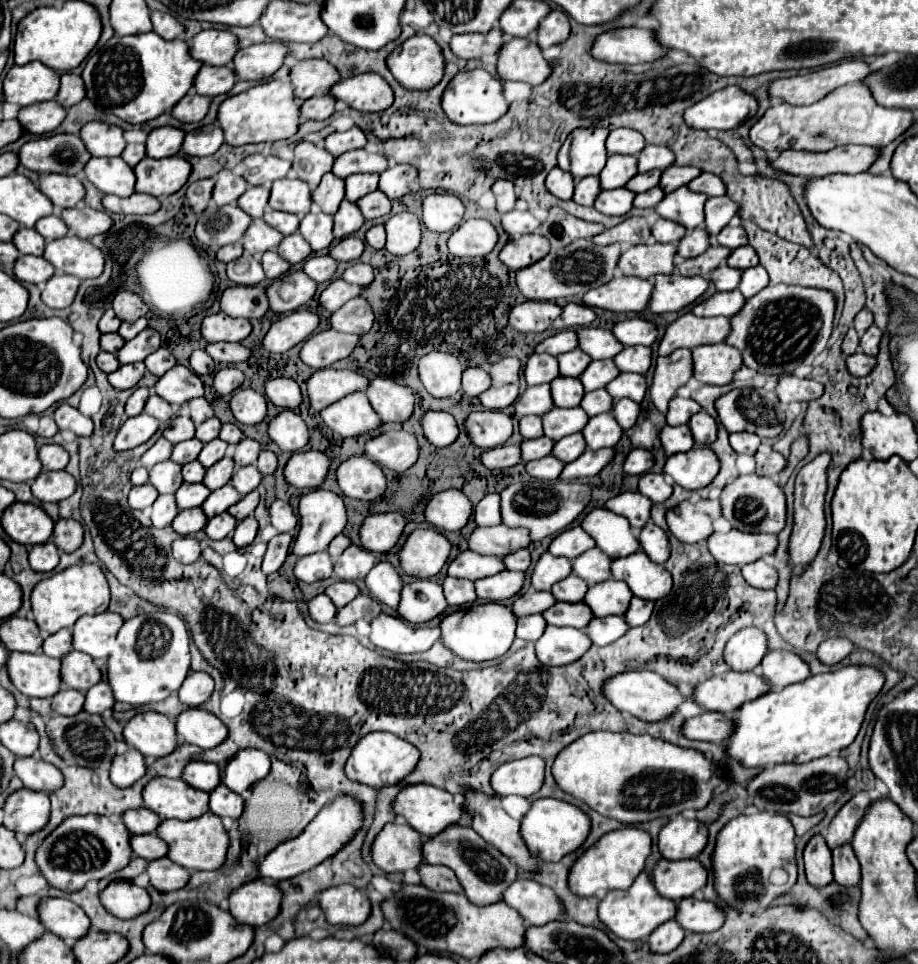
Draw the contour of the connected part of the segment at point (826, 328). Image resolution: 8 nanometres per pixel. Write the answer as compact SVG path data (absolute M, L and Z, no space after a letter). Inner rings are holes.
M769 284L749 298L731 320L727 344L743 354L743 364L763 374L791 374L797 366L811 364L821 354L831 336L835 316L835 294L821 288Z

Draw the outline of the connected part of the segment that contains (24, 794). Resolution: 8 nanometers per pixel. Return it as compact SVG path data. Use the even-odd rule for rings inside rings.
M27 788L17 790L7 798L3 812L5 828L25 836L35 834L49 822L49 796L43 796L43 792L31 792Z

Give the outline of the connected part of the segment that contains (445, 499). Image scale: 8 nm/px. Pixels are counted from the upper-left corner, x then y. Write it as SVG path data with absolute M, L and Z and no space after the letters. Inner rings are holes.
M445 490L433 496L425 508L425 518L439 530L461 530L473 512L473 504L459 490Z

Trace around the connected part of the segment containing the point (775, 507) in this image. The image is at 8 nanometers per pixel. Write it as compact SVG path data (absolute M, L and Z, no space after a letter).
M759 474L739 476L731 484L727 484L727 488L723 488L721 494L721 508L723 508L723 516L731 522L731 526L741 532L779 534L785 528L785 518L787 518L785 494L771 478Z

